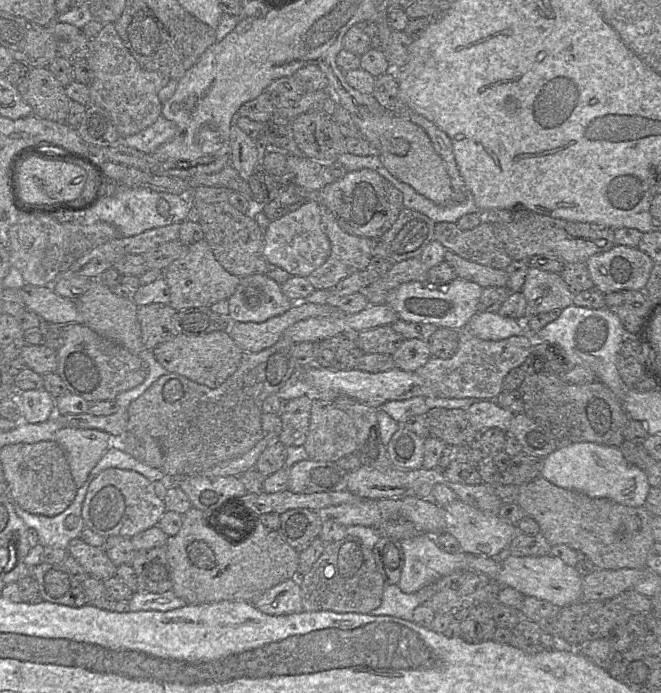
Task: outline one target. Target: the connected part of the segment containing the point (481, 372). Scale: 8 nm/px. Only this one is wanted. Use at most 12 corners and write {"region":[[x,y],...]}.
{"region":[[459,330],[451,358],[416,373],[434,397],[495,400],[524,363],[529,333]]}

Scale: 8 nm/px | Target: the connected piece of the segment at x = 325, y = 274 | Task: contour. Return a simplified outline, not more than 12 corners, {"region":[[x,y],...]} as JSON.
{"region":[[320,205],[331,252],[308,277],[315,290],[364,271],[372,240],[345,232]]}

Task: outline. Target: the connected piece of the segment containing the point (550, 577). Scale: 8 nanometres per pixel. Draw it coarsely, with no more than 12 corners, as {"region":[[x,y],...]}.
{"region":[[500,557],[497,583],[564,607],[582,576],[559,558]]}

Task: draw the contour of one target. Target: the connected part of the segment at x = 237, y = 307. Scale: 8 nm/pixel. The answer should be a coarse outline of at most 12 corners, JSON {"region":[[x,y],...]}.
{"region":[[265,274],[240,278],[228,299],[235,322],[262,323],[294,302]]}

